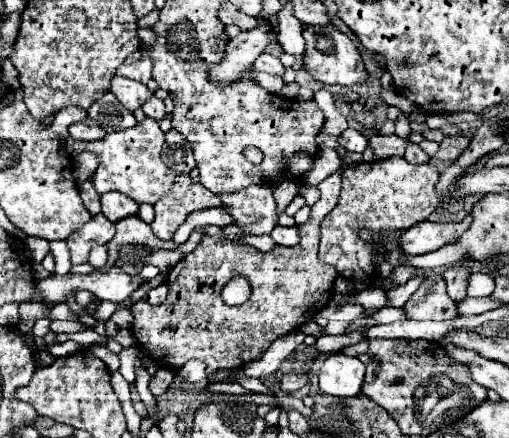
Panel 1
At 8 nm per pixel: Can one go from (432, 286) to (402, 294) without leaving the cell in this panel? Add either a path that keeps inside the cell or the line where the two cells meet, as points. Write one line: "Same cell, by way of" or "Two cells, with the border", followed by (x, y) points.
Two cells, with the border (403, 308), (405, 303), (409, 301), (423, 284), (426, 277)

